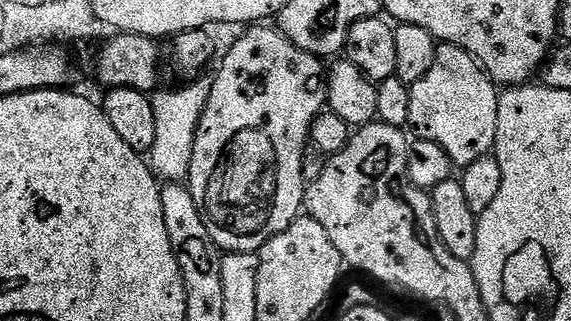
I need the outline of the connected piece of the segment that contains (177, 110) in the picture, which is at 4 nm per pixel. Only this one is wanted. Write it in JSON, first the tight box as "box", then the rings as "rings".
{"box":[148,78,210,182],"rings":[[[194,78],[183,84],[186,85],[179,92],[158,90],[150,96],[152,111],[156,113],[156,142],[148,153],[148,163],[162,182],[182,182],[189,177],[192,146],[210,93],[209,79]]]}

